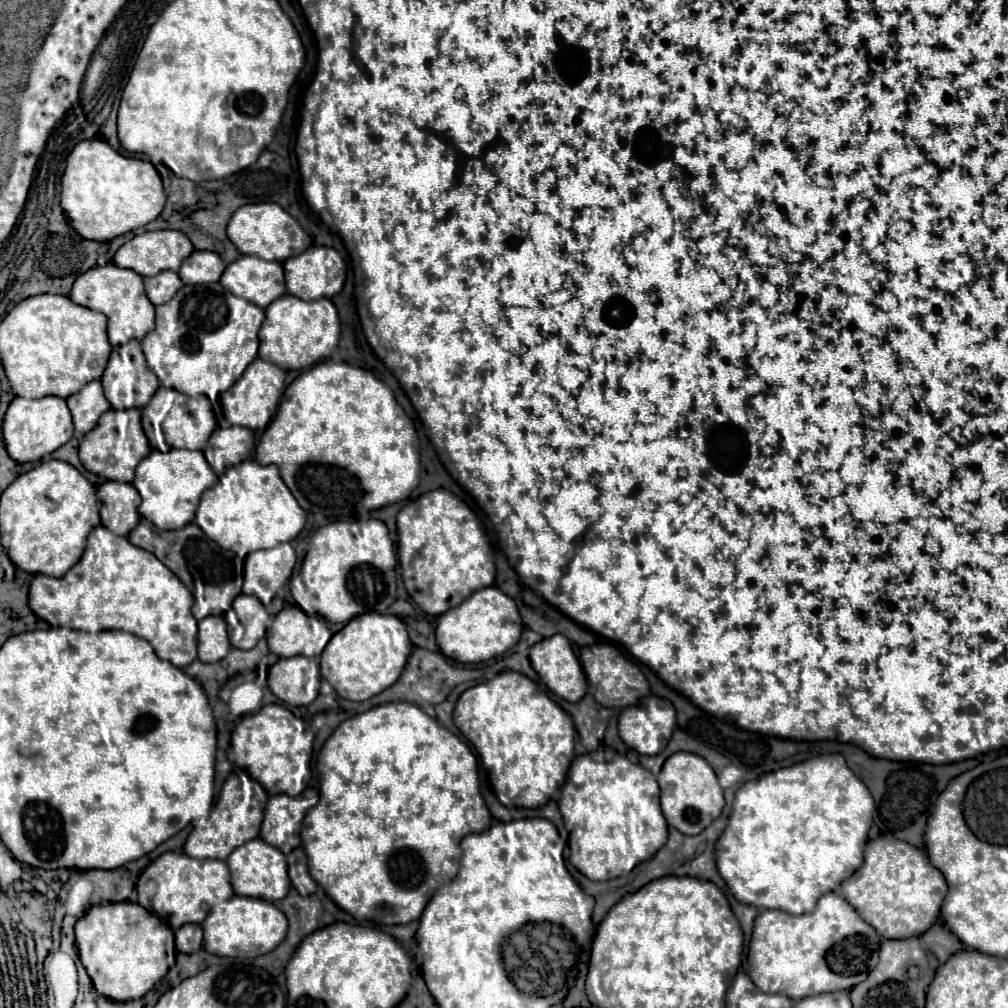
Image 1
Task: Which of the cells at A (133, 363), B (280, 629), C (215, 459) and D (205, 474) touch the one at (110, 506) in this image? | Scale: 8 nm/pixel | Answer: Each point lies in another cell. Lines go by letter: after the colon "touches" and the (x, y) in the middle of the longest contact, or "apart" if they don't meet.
A: apart
B: apart
C: apart
D: touches (140, 498)

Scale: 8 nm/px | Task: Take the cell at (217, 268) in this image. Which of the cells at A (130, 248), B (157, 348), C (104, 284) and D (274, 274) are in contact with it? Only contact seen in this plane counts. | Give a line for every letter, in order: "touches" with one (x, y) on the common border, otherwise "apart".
A: touches (185, 259)
B: touches (200, 283)
C: apart
D: touches (222, 273)

